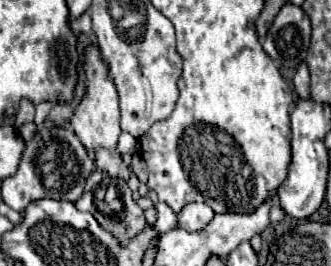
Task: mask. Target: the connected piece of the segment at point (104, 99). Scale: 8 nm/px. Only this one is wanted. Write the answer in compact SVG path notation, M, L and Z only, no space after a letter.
M91 46L87 50L85 70L87 70L87 98L81 100L81 104L77 106L75 114L71 116L71 126L73 126L75 134L79 136L79 140L83 142L83 146L87 150L95 152L95 168L97 170L107 172L111 178L129 180L131 168L123 162L121 152L117 150L117 142L119 142L119 134L121 134L117 90L115 90L115 84L107 76L107 66L103 64L103 60L99 56L97 46Z

